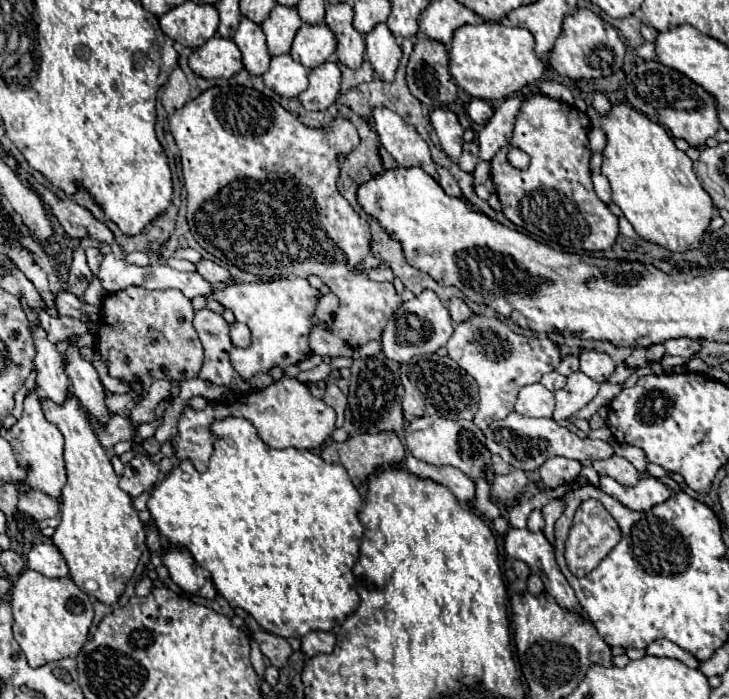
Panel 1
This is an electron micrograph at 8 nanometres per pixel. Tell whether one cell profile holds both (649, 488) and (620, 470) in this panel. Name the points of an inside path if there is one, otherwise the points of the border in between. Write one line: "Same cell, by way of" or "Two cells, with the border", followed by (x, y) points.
Two cells, with the border (599, 476), (611, 477), (620, 485), (624, 485), (624, 487), (633, 487), (638, 483), (639, 479)

